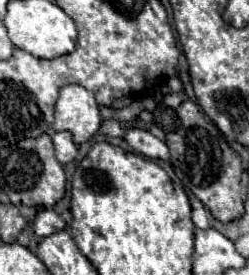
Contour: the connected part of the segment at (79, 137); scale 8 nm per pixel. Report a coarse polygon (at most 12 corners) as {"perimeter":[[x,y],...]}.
{"perimeter":[[65,85],[55,103],[55,131],[79,145],[101,127],[91,91]]}

